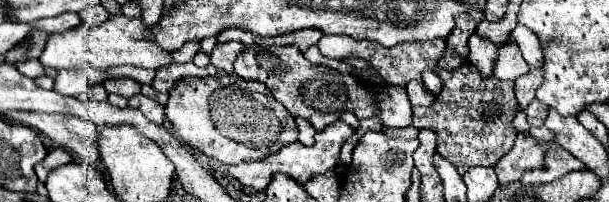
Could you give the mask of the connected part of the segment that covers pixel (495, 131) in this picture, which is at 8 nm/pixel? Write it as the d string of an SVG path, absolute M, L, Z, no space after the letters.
M462 63L454 71L438 69L444 83L442 93L432 107L414 107L414 127L432 129L437 135L437 152L450 161L456 171L484 165L494 167L496 161L514 147L518 131L512 125L516 117L516 95L512 81L500 81L494 75L484 79L472 63Z

